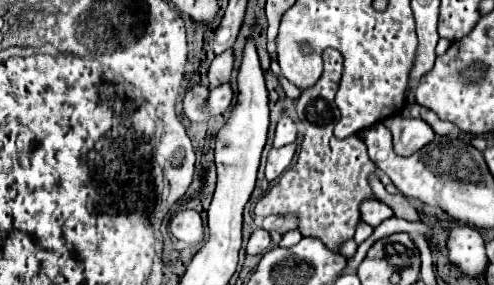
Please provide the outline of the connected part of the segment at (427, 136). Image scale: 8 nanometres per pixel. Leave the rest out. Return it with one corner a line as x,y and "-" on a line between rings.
399,114
383,120
383,124
393,134
393,150
399,156
411,156
425,144
429,144
435,138
435,132
431,126
417,118
403,118

